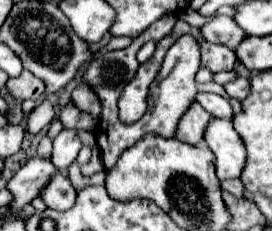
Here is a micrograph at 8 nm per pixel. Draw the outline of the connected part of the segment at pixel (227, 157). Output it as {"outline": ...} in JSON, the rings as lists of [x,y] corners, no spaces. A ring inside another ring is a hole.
{"outline":[[[212,118],[206,126],[204,142],[216,156],[216,176],[220,180],[238,178],[246,162],[246,150],[238,132],[232,128],[232,120]]]}

